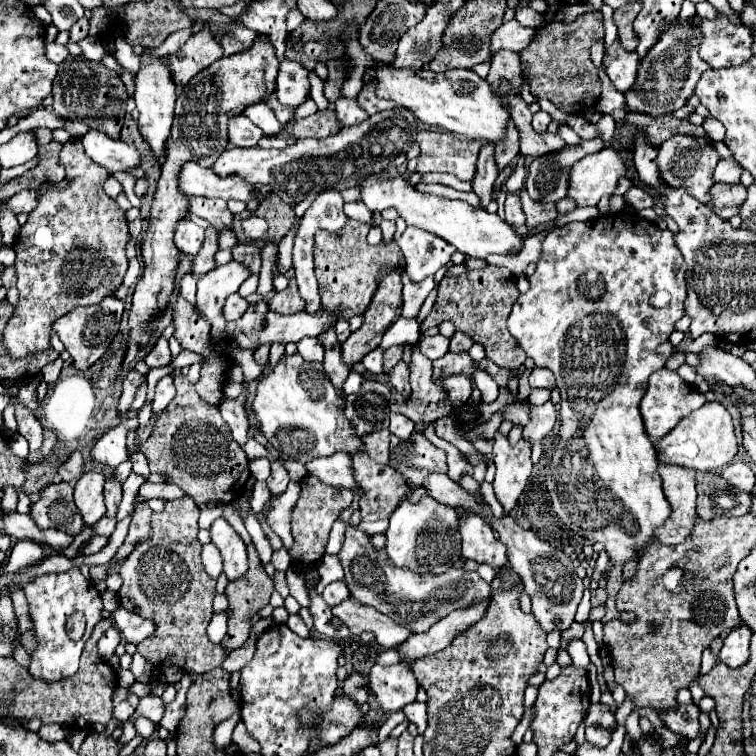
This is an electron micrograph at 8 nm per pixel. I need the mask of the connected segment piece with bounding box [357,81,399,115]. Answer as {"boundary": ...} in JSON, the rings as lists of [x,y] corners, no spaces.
{"boundary":[[[375,81],[365,83],[365,87],[361,89],[361,93],[359,93],[357,101],[361,103],[361,107],[363,107],[365,111],[369,111],[369,115],[373,115],[384,110],[397,109],[399,107],[397,103],[387,101],[387,99],[379,99],[379,97],[375,95]]]}

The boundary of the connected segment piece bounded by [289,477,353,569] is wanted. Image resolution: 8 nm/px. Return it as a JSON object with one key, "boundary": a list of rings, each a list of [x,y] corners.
{"boundary":[[[305,477],[301,481],[301,497],[297,501],[297,507],[293,511],[293,547],[289,549],[291,553],[291,565],[293,567],[301,567],[307,569],[311,565],[317,565],[321,561],[321,557],[325,555],[325,545],[329,539],[329,531],[333,527],[333,523],[339,519],[341,511],[351,507],[351,491],[343,489],[343,487],[331,487],[325,485],[319,479],[311,479]]]}

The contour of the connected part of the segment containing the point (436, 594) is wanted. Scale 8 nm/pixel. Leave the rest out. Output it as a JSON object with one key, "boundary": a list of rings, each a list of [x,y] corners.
{"boundary":[[[351,525],[345,529],[343,547],[337,557],[345,569],[345,583],[351,591],[351,597],[383,615],[389,615],[395,623],[411,629],[413,633],[427,631],[451,611],[467,607],[467,603],[479,603],[479,599],[485,599],[487,591],[491,591],[489,583],[485,583],[473,571],[451,567],[443,575],[417,575],[411,569],[395,567],[385,551],[371,545],[371,539],[365,531]]]}

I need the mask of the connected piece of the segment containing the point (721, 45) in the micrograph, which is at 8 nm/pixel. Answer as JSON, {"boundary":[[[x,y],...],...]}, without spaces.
{"boundary":[[[717,11],[715,19],[705,19],[699,15],[691,15],[689,19],[669,19],[663,21],[663,31],[671,29],[673,25],[685,25],[693,23],[701,31],[701,43],[699,43],[699,57],[709,63],[711,69],[721,67],[735,67],[739,63],[745,63],[749,57],[753,57],[751,51],[751,31],[745,25],[731,23],[729,17],[721,11]]]}

